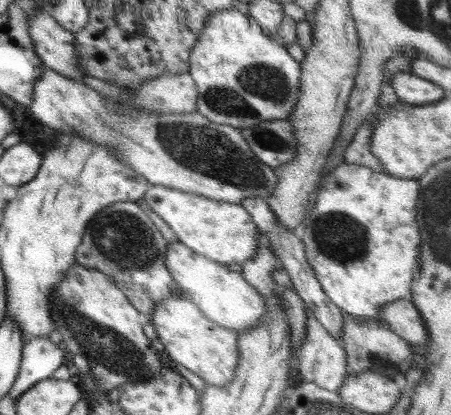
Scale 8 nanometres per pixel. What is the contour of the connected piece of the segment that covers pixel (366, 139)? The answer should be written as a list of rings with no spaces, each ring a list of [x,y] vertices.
[[[370,115],[370,118],[360,123],[358,131],[356,131],[354,137],[352,137],[352,141],[344,149],[344,153],[342,153],[342,163],[359,164],[375,171],[384,172],[380,160],[370,152],[370,137],[373,133],[373,129],[370,126],[372,116]]]

